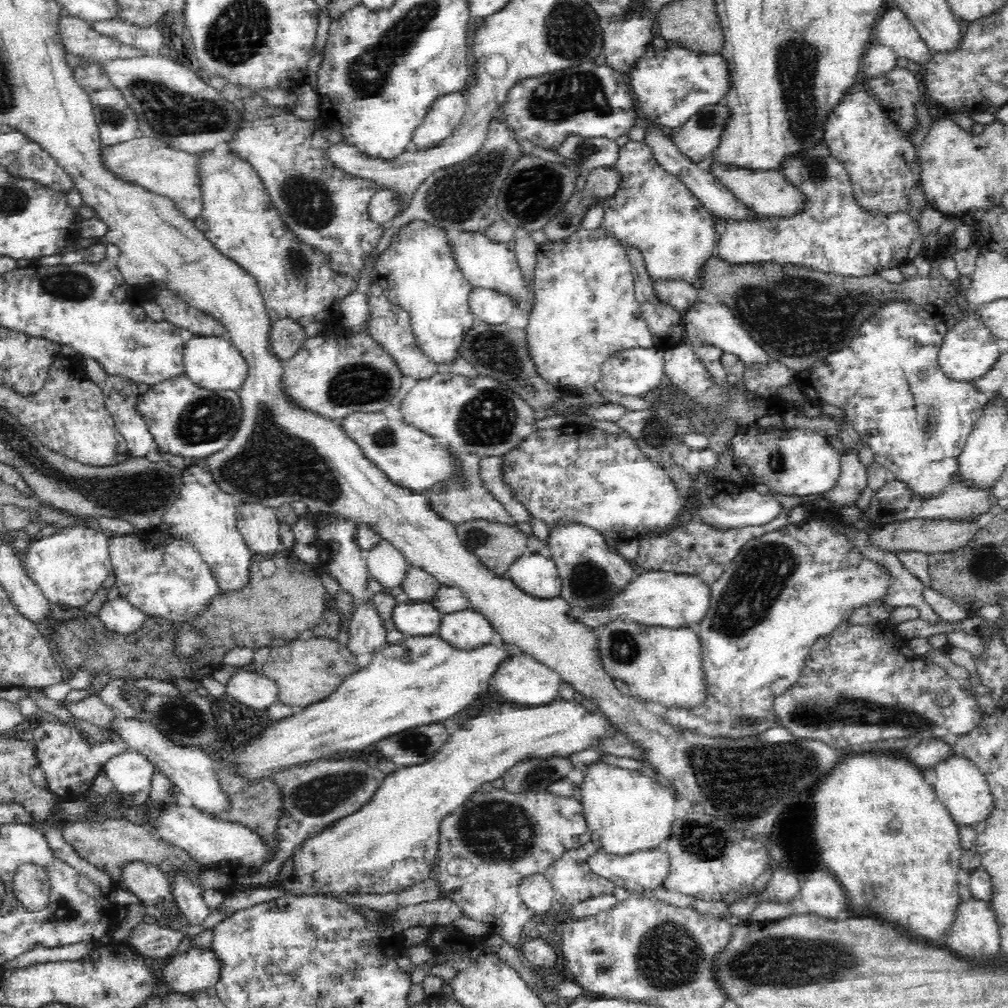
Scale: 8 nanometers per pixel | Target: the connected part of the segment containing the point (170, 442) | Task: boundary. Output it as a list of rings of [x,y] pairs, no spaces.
[[[183,372],[149,385],[137,403],[138,412],[145,418],[160,453],[195,459],[221,453],[234,438],[243,419],[241,398],[235,390],[202,388]]]

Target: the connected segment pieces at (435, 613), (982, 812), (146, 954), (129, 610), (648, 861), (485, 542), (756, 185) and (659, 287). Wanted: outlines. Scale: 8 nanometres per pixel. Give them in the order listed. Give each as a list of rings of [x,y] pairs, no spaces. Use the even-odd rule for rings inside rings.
[[[399,599],[393,608],[392,620],[404,636],[439,634],[443,615],[429,602]]]
[[[951,756],[936,764],[937,778],[933,784],[937,802],[942,803],[958,826],[973,826],[991,816],[995,805],[994,796],[986,777],[968,758]]]
[[[138,922],[126,937],[128,943],[146,960],[170,958],[184,937],[182,931],[164,927],[160,922]]]
[[[123,594],[112,600],[105,598],[98,608],[98,615],[110,630],[118,632],[134,632],[147,616]]]
[[[655,845],[652,848],[638,848],[634,852],[626,854],[612,854],[603,848],[598,848],[590,856],[588,864],[592,872],[603,876],[615,885],[623,886],[632,890],[635,894],[645,893],[646,889],[655,889],[663,884],[670,862],[670,855],[665,851],[663,845]]]
[[[466,520],[457,526],[461,543],[494,574],[505,576],[508,567],[527,552],[527,536],[512,524],[494,520]]]
[[[711,165],[711,171],[718,174],[721,181],[733,191],[734,195],[748,205],[752,211],[766,218],[792,219],[794,216],[802,216],[810,201],[806,193],[797,184],[790,182],[786,175],[778,171],[749,171],[746,169],[728,169],[724,165]]]
[[[658,281],[653,287],[657,297],[674,307],[680,318],[684,318],[696,304],[696,291],[682,281]]]

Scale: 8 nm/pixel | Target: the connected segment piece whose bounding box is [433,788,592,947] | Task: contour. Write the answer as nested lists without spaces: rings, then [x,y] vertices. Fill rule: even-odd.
[[[492,788],[487,793],[476,791],[474,795],[459,808],[442,820],[439,834],[440,850],[435,860],[433,871],[441,888],[447,891],[450,900],[460,907],[460,916],[478,920],[488,925],[488,932],[498,934],[508,944],[518,946],[527,929],[535,921],[534,910],[528,908],[519,895],[519,882],[524,876],[546,870],[554,860],[560,858],[566,850],[578,848],[590,842],[592,831],[583,814],[582,803],[574,797],[563,799],[548,792],[513,795],[504,789]],[[454,858],[464,858],[474,866],[474,872],[468,876],[455,876],[448,872],[448,864]]]

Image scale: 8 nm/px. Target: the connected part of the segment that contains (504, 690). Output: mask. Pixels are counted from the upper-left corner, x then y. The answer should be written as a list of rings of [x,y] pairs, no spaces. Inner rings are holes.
[[[514,655],[498,668],[494,676],[494,686],[498,694],[507,700],[507,703],[532,707],[553,702],[559,698],[558,690],[562,682],[562,675],[554,669],[542,664],[530,655]]]

